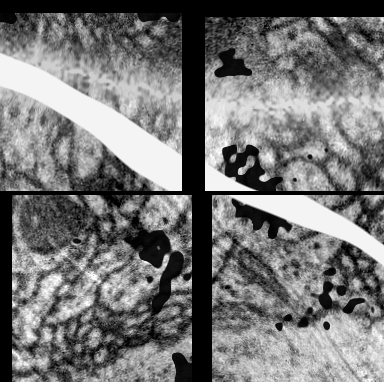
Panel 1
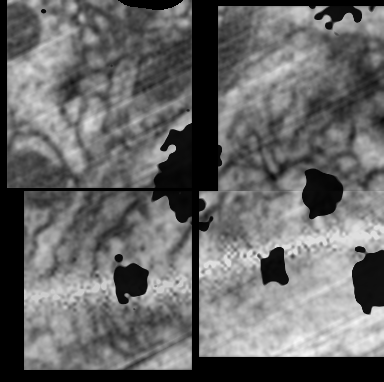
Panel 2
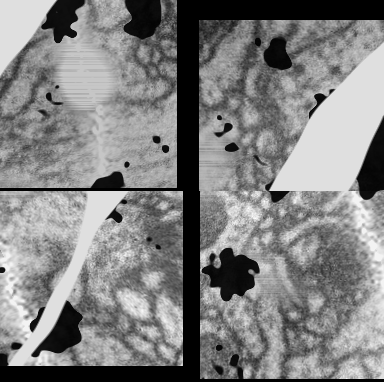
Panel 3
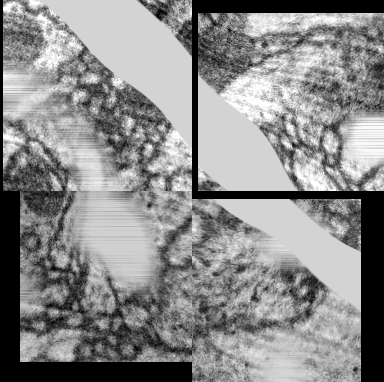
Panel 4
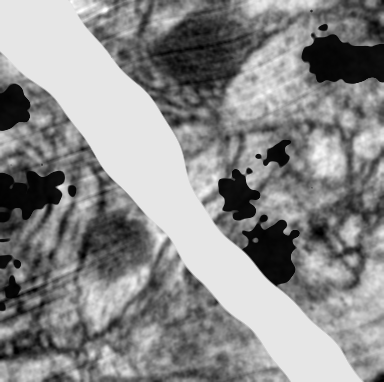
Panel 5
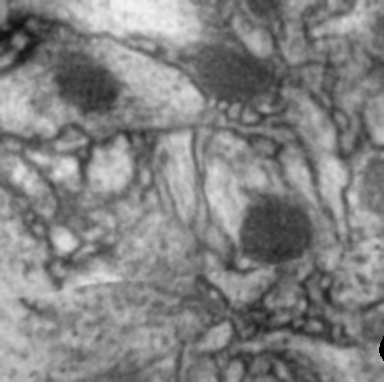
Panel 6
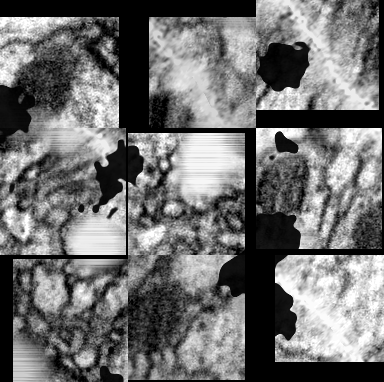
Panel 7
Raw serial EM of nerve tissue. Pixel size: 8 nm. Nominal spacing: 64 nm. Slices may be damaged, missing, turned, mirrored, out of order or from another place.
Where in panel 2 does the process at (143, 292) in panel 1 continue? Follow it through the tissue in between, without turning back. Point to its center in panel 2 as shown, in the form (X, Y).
(128, 258)

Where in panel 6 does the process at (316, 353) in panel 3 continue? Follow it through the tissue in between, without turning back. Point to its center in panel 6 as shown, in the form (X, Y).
(225, 143)

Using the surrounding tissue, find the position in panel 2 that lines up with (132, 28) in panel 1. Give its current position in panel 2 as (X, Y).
(155, 32)

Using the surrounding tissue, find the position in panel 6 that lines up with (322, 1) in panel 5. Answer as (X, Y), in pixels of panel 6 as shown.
(81, 22)

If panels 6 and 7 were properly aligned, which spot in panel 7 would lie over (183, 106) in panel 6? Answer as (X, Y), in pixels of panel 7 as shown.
(199, 361)

